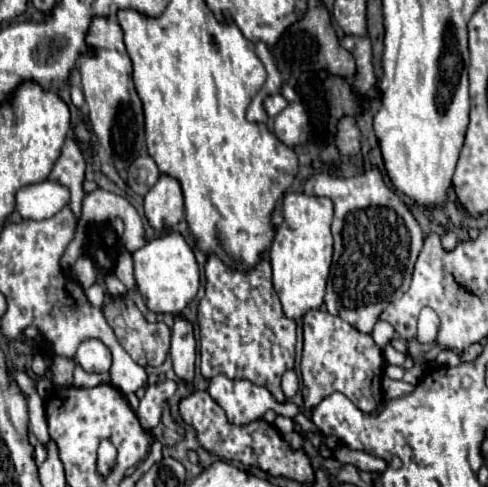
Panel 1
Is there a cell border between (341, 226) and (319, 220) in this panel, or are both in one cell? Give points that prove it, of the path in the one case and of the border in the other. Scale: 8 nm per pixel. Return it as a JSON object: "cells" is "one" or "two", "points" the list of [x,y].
{"cells":"two","points":[[303,192],[306,195],[327,197],[334,206],[331,224],[333,259],[323,304]]}

